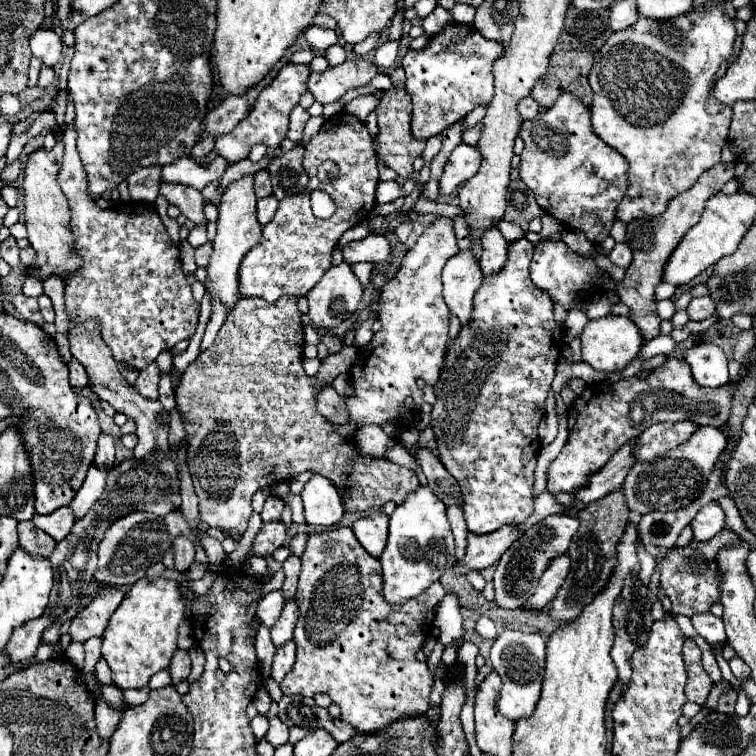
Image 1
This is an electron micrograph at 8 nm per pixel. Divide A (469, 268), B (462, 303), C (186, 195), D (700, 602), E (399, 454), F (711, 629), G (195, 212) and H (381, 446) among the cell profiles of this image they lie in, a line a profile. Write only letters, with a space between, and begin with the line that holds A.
A B
C G
D
E
F
H

